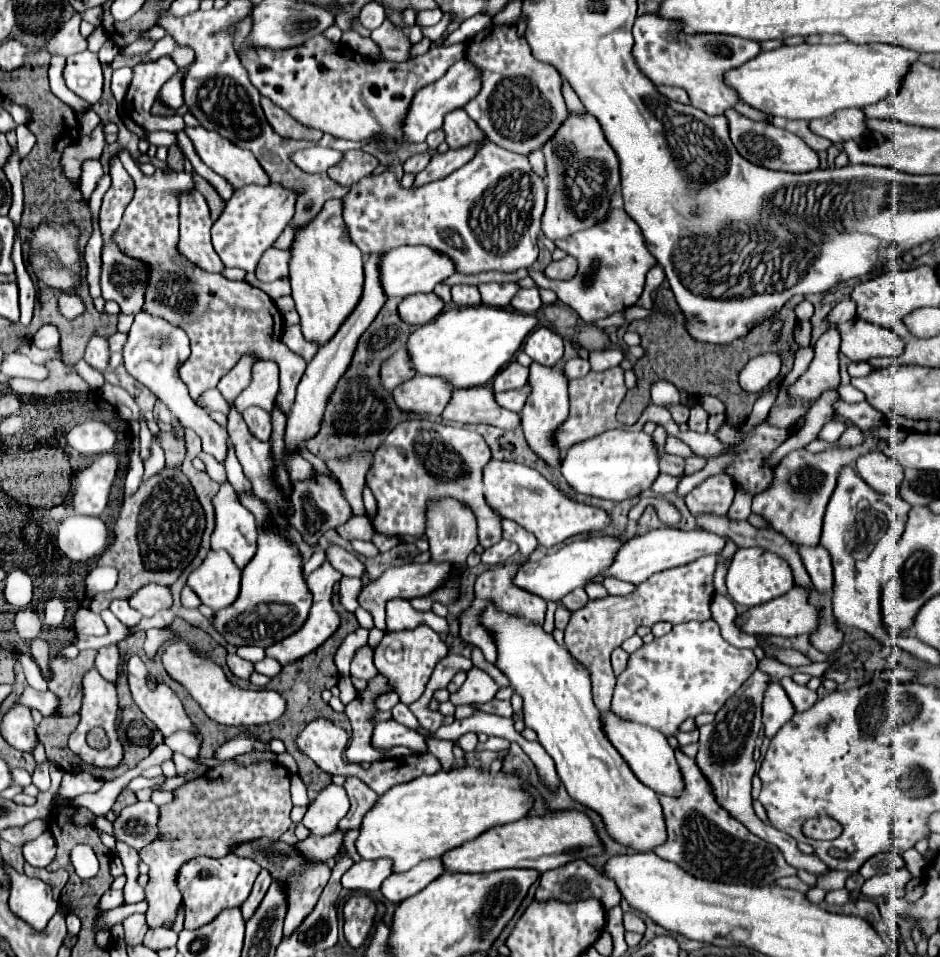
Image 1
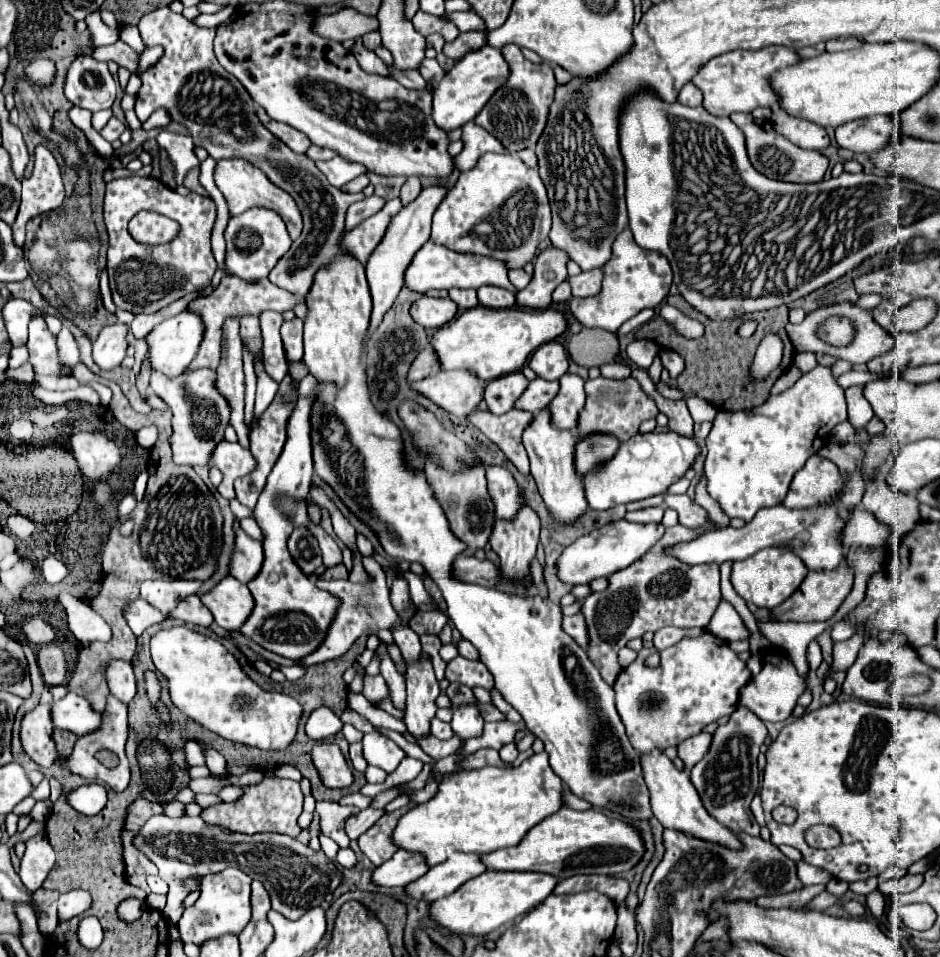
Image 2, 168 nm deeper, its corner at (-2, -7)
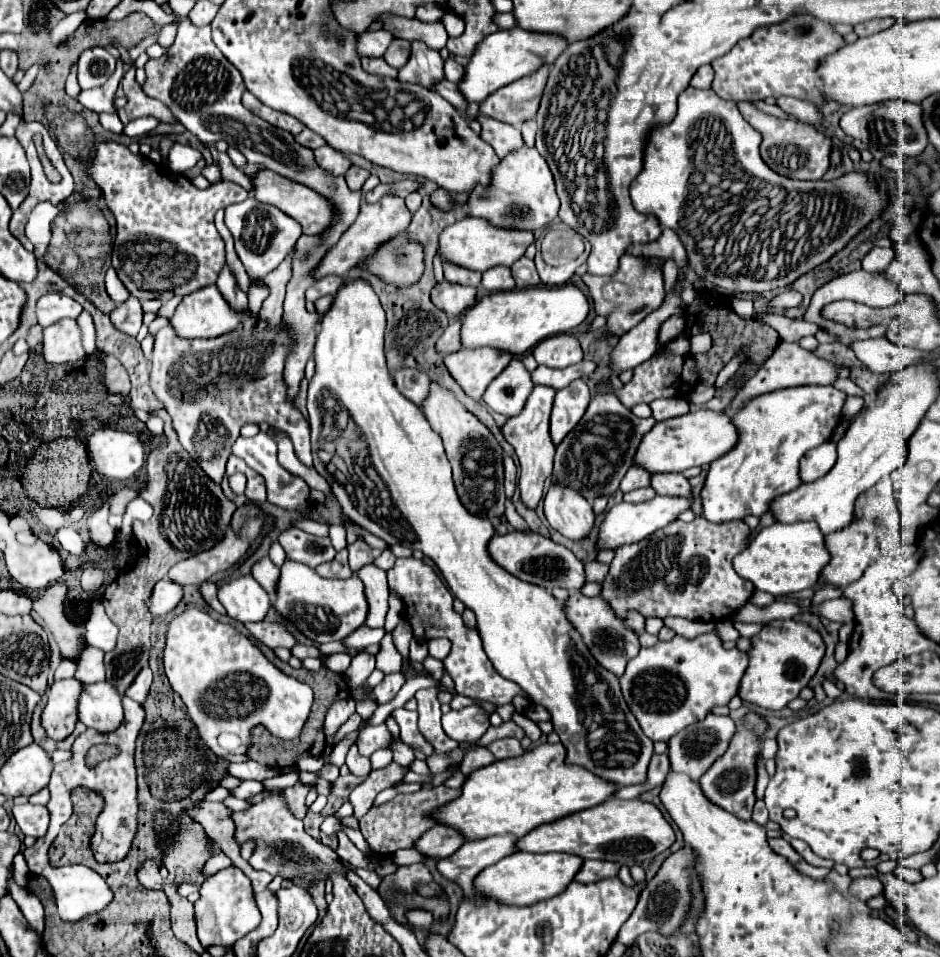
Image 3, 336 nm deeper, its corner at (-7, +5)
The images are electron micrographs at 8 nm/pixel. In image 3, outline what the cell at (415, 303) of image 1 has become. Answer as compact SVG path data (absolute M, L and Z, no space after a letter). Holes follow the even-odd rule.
M442 281L432 289L432 299L436 307L446 311L450 317L458 317L466 309L470 309L476 303L476 295L478 295L476 287L454 285L448 281Z

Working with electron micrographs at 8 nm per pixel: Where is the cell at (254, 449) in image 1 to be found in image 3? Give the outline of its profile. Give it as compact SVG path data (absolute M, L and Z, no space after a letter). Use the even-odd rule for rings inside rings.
M228 265L222 267L220 275L218 275L218 281L216 281L218 289L222 291L224 299L232 305L232 307L246 307L248 305L248 299L246 299L246 293L238 287L236 283L236 277L232 273L232 269Z

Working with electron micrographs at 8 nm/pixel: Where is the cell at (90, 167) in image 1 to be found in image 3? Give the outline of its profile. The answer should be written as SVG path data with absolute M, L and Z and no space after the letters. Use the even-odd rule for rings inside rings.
M118 57L118 63L116 63L116 71L114 75L98 89L90 89L90 91L80 91L78 93L78 101L84 105L84 107L96 107L96 111L112 111L112 99L114 99L114 93L116 93L116 87L118 83L122 81L124 77L124 61L122 57Z

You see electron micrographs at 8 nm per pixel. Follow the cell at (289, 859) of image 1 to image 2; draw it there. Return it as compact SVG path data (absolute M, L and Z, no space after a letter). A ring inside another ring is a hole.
M153 815L139 829L133 845L159 867L159 877L169 883L167 905L163 909L163 915L169 923L177 923L183 913L181 901L187 897L187 889L181 887L181 879L193 875L203 877L207 873L219 873L227 867L243 869L251 879L257 879L265 885L271 895L273 909L287 919L299 919L305 911L321 905L341 881L341 871L325 857L323 851L313 851L293 837L277 833L233 833L225 827L207 825L201 817L171 819L165 815Z

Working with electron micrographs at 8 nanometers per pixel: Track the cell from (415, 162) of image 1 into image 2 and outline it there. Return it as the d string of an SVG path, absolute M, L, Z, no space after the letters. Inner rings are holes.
M409 177L405 181L405 185L401 187L401 201L403 201L403 205L409 203L409 201L413 201L419 191L421 191L421 181L417 177Z

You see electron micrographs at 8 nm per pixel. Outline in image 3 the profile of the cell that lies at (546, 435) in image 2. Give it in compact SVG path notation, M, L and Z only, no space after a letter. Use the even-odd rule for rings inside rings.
M550 487L544 497L544 513L550 527L574 541L586 539L594 527L592 505L566 487Z

